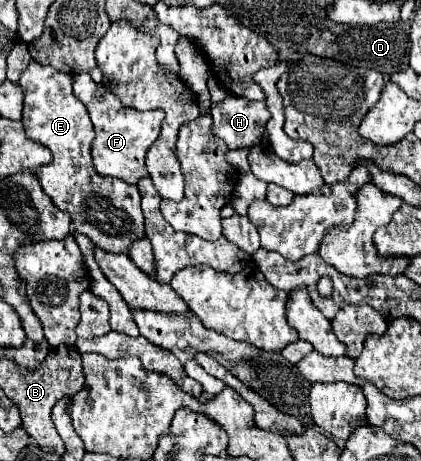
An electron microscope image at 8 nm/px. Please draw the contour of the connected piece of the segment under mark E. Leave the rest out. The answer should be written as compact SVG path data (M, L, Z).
M30 60L18 84L24 88L22 124L26 136L52 152L52 162L40 166L36 172L42 190L56 208L72 216L72 222L80 226L76 232L88 236L96 246L108 252L128 254L128 246L136 238L144 238L140 194L134 184L118 178L104 178L94 170L90 154L94 130L84 104L72 92L72 76Z

